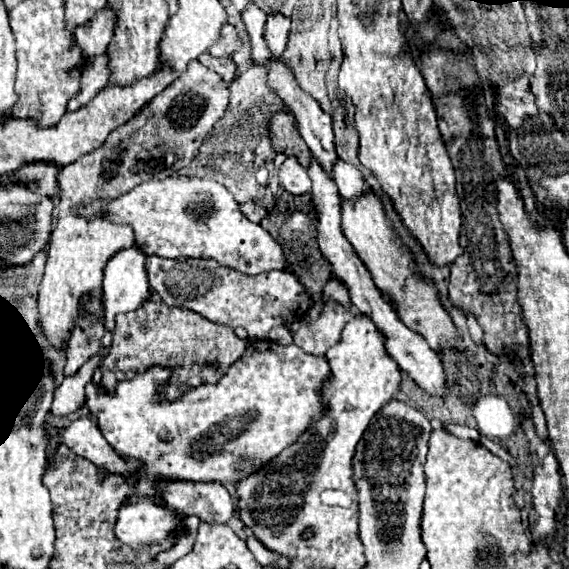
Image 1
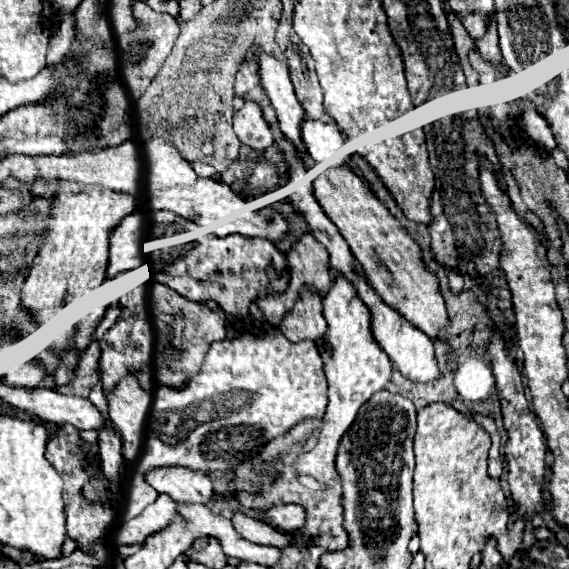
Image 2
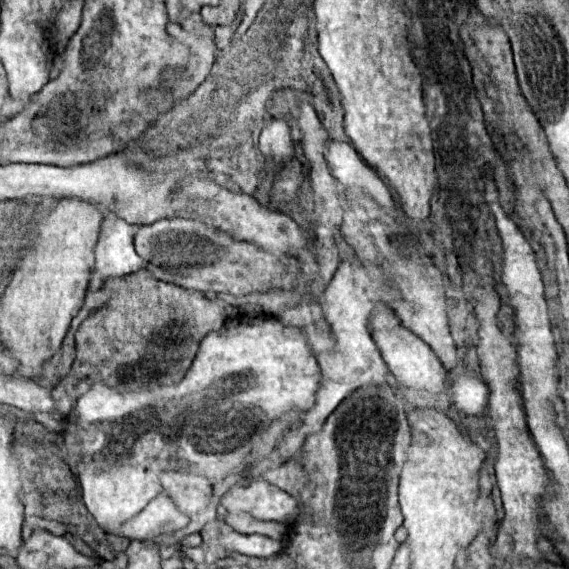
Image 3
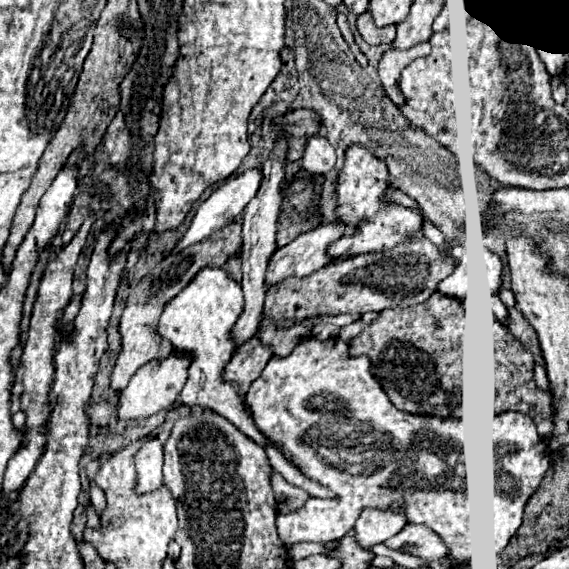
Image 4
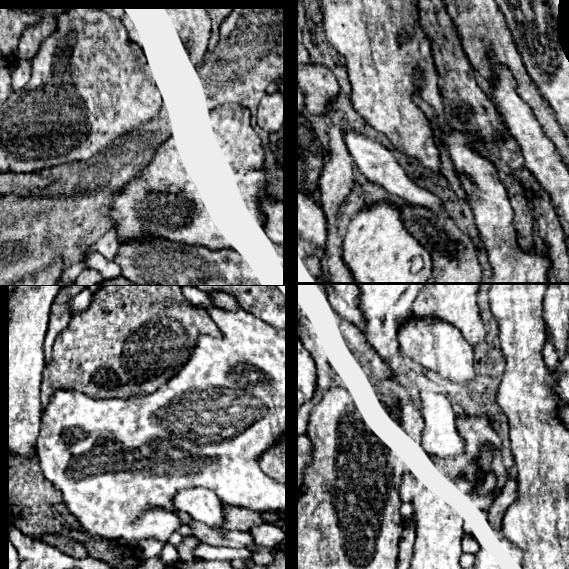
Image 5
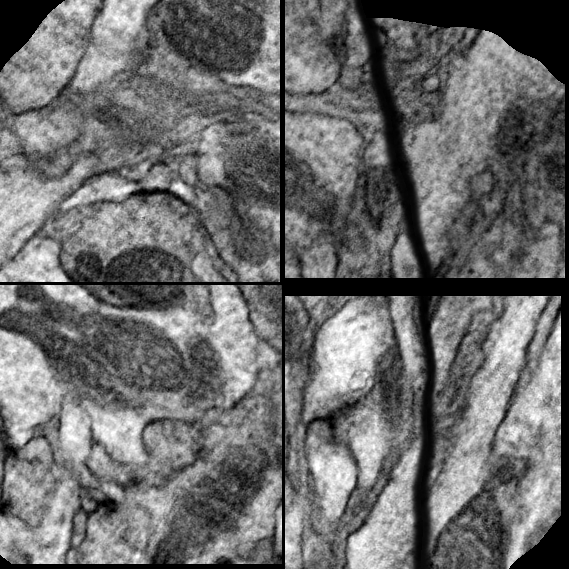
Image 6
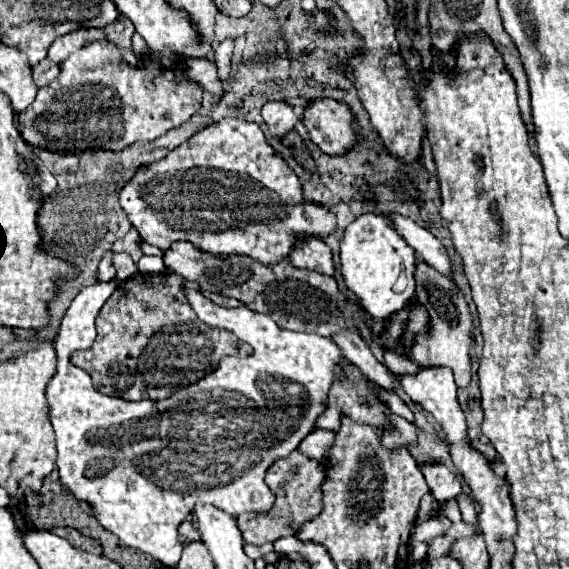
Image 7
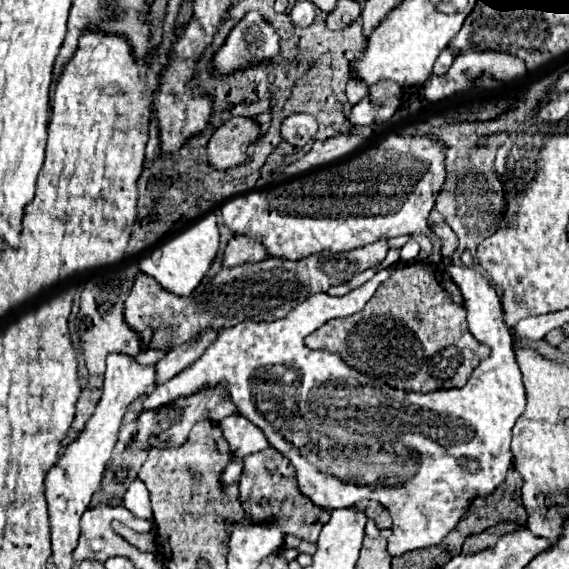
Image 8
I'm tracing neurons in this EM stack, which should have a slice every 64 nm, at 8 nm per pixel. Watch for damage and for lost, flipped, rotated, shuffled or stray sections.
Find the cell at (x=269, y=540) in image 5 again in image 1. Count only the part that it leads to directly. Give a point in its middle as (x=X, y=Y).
(x=216, y=546)

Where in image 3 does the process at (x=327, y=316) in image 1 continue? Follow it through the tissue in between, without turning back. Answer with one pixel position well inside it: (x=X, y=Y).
(x=308, y=314)

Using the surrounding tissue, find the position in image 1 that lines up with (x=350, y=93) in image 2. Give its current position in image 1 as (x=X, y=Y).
(x=386, y=140)

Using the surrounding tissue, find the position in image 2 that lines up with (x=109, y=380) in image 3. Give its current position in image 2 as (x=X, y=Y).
(x=139, y=392)

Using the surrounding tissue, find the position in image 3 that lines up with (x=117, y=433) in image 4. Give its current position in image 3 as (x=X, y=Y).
(x=455, y=414)

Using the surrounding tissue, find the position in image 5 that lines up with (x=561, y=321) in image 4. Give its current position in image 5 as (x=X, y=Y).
(x=27, y=303)

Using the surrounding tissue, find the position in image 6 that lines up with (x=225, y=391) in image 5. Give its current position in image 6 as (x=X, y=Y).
(x=168, y=349)

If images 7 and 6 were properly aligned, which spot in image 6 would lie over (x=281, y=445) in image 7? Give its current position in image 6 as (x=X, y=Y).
(x=177, y=413)

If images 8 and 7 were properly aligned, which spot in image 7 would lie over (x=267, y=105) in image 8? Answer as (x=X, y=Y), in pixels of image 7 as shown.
(x=310, y=87)

